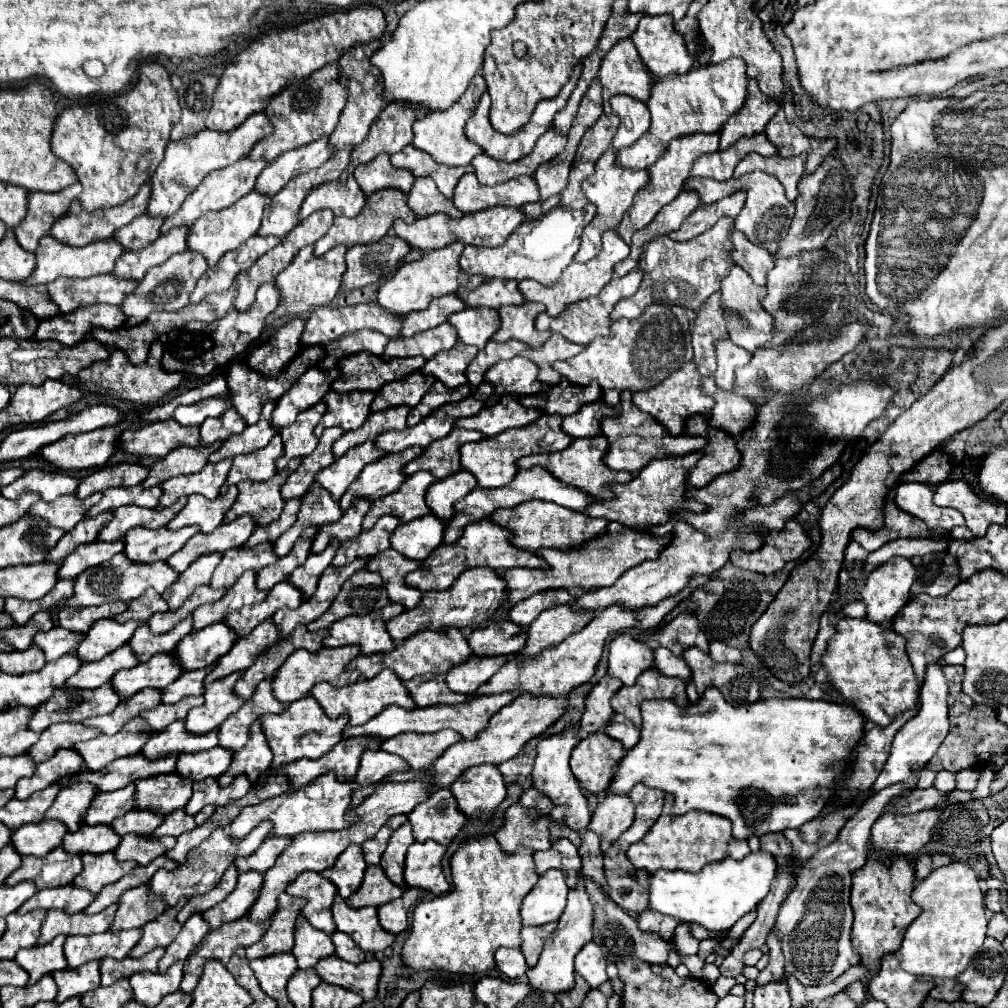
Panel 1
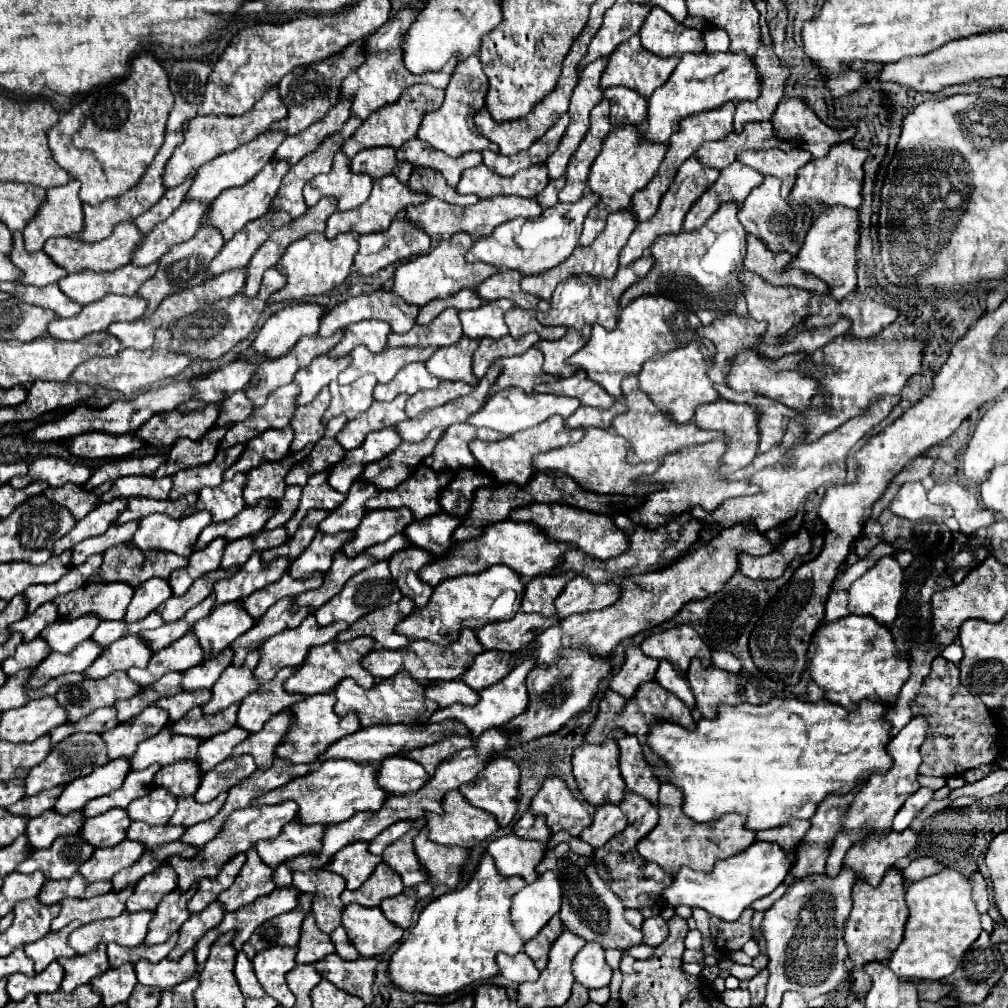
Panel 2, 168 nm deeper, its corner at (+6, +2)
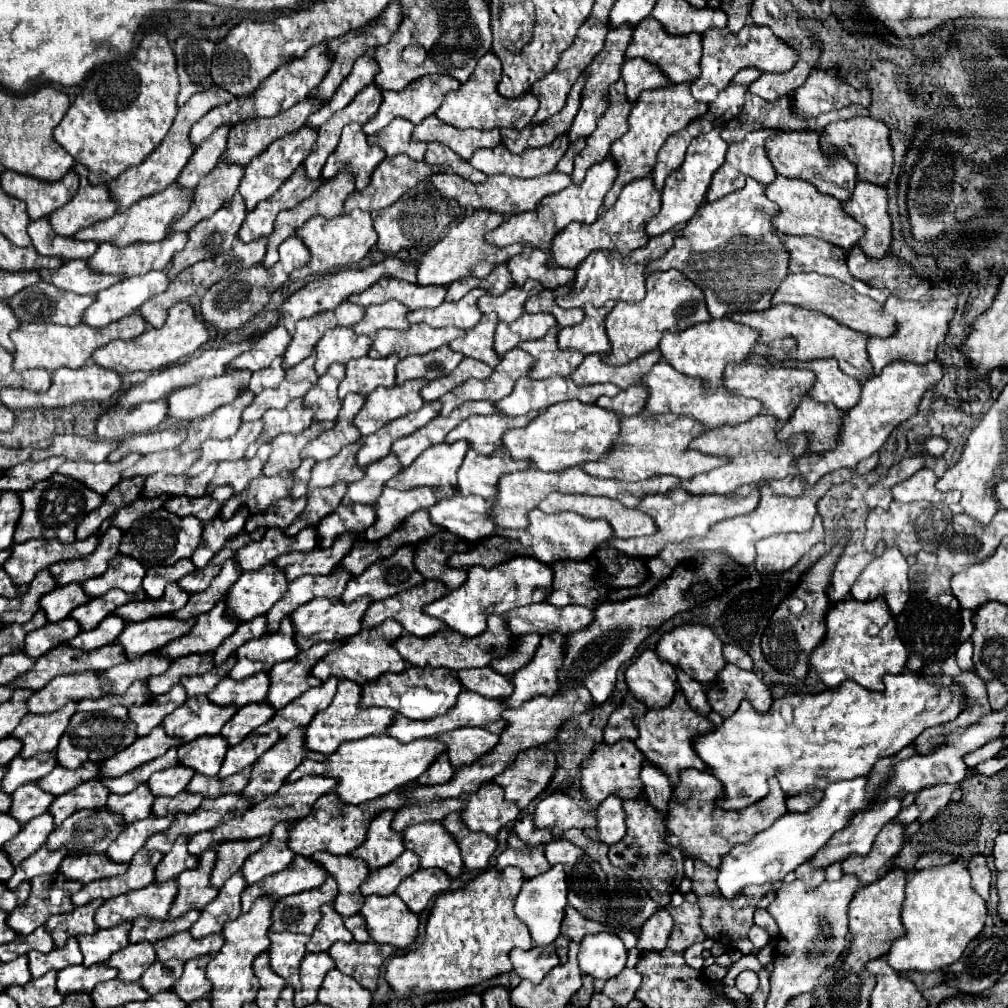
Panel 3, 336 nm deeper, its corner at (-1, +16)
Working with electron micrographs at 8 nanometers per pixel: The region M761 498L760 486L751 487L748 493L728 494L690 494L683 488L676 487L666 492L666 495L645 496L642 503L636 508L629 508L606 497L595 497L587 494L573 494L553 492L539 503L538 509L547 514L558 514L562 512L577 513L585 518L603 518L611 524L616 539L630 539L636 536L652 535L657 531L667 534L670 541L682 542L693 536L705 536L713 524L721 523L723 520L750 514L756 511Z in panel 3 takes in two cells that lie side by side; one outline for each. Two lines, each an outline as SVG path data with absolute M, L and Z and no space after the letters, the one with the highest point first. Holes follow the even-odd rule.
M753 486L748 493L744 494L737 492L728 494L690 494L683 488L676 487L676 489L666 492L666 495L645 496L642 503L636 507L653 518L659 533L667 534L670 541L680 543L693 536L705 536L713 524L721 523L727 518L735 518L756 511L760 498L760 486Z
M553 492L546 499L539 503L538 509L547 514L558 514L562 512L577 513L585 518L603 518L607 519L611 524L612 530L615 533L616 539L630 539L636 536L652 535L658 531L656 522L648 516L647 513L638 508L629 508L619 503L618 500L613 500L606 497L595 497L587 494L573 494Z

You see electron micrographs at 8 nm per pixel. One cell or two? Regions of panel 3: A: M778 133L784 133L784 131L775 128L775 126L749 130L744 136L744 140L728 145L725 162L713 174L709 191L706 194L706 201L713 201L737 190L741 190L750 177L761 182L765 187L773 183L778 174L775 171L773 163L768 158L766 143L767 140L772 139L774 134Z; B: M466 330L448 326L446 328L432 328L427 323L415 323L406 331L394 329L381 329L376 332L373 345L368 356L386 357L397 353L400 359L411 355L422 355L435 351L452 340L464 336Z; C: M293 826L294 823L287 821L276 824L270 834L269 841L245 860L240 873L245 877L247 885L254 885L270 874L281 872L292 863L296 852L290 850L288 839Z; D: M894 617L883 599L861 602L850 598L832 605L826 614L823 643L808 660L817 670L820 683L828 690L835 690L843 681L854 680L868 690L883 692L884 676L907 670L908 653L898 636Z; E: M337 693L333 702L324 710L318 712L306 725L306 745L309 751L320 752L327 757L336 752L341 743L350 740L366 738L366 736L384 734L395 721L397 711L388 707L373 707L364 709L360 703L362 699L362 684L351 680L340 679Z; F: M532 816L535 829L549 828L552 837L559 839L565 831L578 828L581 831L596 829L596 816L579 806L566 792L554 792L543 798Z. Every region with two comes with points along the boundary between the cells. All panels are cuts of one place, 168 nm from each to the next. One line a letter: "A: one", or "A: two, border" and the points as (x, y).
A: one
B: one
C: one
D: one
E: one
F: one

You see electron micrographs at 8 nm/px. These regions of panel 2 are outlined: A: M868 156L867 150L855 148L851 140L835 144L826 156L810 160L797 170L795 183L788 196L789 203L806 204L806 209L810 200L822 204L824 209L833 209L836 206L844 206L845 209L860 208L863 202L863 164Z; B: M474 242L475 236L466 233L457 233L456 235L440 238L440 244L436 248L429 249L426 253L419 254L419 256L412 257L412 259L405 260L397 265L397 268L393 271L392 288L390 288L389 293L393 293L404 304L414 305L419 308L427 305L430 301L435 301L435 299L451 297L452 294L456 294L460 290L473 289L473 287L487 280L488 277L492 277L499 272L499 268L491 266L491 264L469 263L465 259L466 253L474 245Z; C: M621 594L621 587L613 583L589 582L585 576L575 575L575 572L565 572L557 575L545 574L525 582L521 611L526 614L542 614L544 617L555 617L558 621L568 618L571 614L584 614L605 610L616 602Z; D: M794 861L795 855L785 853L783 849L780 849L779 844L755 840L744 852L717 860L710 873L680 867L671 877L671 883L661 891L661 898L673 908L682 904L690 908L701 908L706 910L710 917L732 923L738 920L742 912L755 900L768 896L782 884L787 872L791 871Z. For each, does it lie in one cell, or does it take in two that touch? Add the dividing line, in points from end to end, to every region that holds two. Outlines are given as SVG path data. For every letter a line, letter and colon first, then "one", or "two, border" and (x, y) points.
A: one
B: one
C: two, border (575, 575), (554, 599), (555, 616)
D: one

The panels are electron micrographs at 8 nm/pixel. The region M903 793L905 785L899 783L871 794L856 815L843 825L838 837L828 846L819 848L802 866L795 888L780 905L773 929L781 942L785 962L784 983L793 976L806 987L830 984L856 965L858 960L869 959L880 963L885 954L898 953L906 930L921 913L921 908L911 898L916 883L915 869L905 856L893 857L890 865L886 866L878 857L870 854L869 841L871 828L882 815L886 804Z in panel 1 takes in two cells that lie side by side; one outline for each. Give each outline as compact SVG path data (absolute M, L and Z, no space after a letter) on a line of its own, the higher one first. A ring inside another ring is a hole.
M894 784L869 796L856 815L838 833L838 837L819 848L802 866L798 881L780 905L773 931L780 939L784 958L784 983L790 976L806 987L830 984L856 965L857 953L851 942L853 911L850 904L854 872L869 858L871 828L882 815L886 804L905 793L905 785Z
M870 854L864 866L854 872L850 898L853 911L851 942L858 960L869 959L880 963L885 954L897 954L906 930L920 915L921 908L911 898L916 881L915 869L910 864L909 858L897 856L886 866Z

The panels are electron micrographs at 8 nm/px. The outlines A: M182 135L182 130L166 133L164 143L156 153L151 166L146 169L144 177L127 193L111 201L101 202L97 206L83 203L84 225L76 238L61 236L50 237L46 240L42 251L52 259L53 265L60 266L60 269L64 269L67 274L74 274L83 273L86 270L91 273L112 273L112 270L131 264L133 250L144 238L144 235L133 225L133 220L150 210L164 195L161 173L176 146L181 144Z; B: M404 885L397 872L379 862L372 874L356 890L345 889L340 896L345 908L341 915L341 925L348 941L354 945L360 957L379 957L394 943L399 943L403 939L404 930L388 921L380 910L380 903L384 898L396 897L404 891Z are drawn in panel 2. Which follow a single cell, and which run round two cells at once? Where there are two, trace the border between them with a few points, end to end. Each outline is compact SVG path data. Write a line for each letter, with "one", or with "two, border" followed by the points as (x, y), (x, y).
A: two, border (132, 221), (120, 221), (107, 237), (97, 241), (86, 242), (76, 238)
B: two, border (345, 905), (348, 903), (360, 903), (366, 906), (378, 907)

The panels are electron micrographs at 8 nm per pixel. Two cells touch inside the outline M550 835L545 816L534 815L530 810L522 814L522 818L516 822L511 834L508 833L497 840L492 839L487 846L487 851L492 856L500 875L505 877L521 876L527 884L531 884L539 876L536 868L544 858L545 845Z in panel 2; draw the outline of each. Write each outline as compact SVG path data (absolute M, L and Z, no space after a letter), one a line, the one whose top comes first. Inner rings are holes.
M531 810L522 814L522 818L516 822L513 831L522 838L540 840L544 845L547 844L551 835L550 829L546 826L545 816L534 815Z
M512 831L497 840L492 839L487 847L500 875L521 876L527 884L539 876L536 868L546 849L542 841L522 838Z

